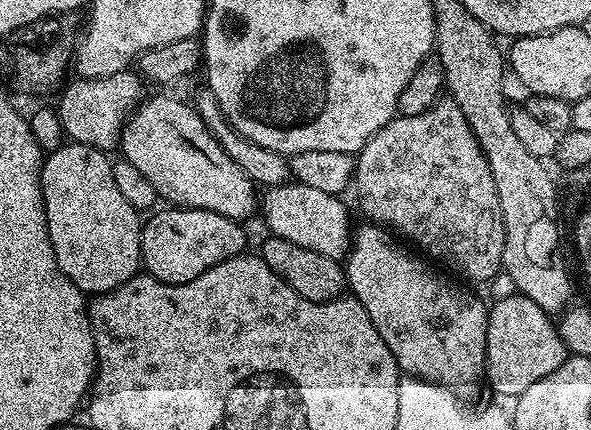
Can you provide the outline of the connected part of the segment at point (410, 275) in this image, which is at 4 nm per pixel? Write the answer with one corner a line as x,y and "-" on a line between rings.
363,223
359,228
357,225
353,229
350,250
344,257
344,280
360,306
368,310
372,326
380,330
380,338
384,338
388,350
392,350
392,358
396,358
399,369
406,376
416,376
420,380
430,380
434,384
447,386
470,384
477,376
479,379
483,375
486,362
487,301
473,296
468,289
461,288
466,286
455,282
449,275
439,271
433,263
403,246
381,224

